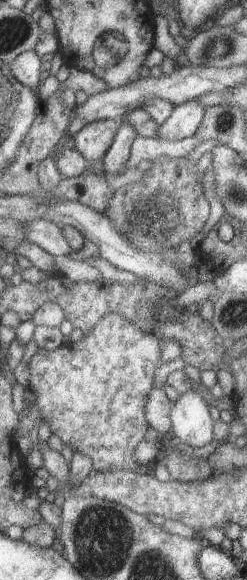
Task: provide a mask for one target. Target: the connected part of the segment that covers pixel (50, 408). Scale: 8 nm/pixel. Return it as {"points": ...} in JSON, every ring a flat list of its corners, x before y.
{"points":[[110,313,96,323,90,335,84,335,71,345,62,344,54,350,38,348,31,357,28,363,29,387,35,393,43,423,47,423,51,433,58,435,64,444,90,457,94,472,134,471,138,467,134,450,146,437,150,425,146,416,146,403,152,391,156,365,160,365,160,341,164,339,156,337,154,333,146,333,120,314]]}

